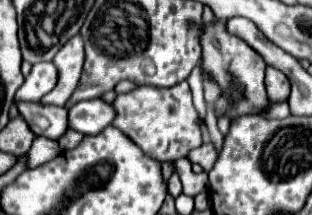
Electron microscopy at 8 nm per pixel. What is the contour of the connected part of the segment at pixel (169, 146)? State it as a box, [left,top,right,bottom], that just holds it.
[112,82,202,164]

